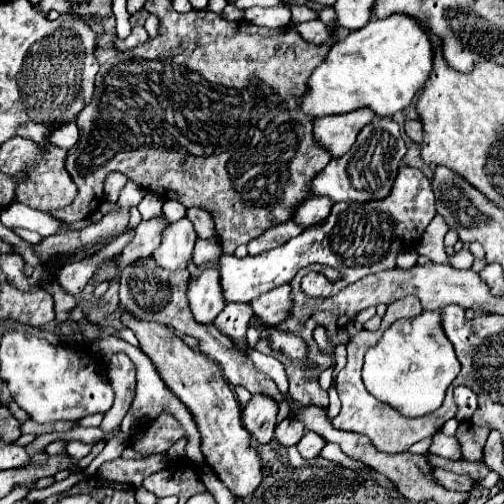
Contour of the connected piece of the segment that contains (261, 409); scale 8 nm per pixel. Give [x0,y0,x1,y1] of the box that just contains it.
[242,395,278,443]

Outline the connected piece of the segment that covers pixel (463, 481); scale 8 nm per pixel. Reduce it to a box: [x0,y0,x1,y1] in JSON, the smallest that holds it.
[430,467,474,491]

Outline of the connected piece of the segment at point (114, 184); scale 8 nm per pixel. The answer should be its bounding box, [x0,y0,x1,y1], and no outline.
[104,173,128,201]

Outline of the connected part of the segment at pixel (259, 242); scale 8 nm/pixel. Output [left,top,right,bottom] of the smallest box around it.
[248,221,304,255]

